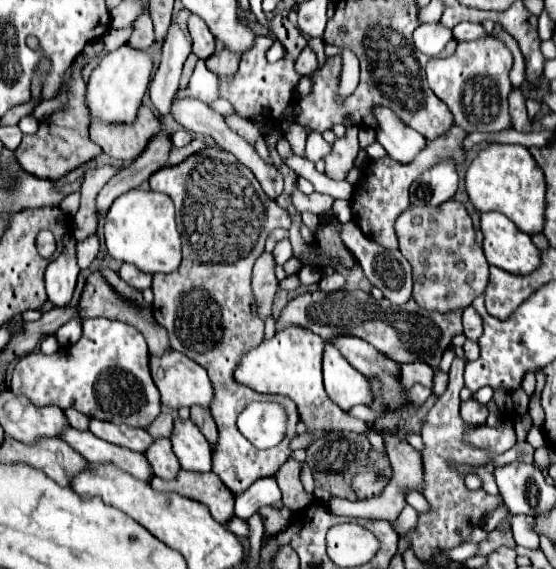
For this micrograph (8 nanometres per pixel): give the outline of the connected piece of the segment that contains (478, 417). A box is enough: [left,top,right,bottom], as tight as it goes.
[460,399,488,425]

